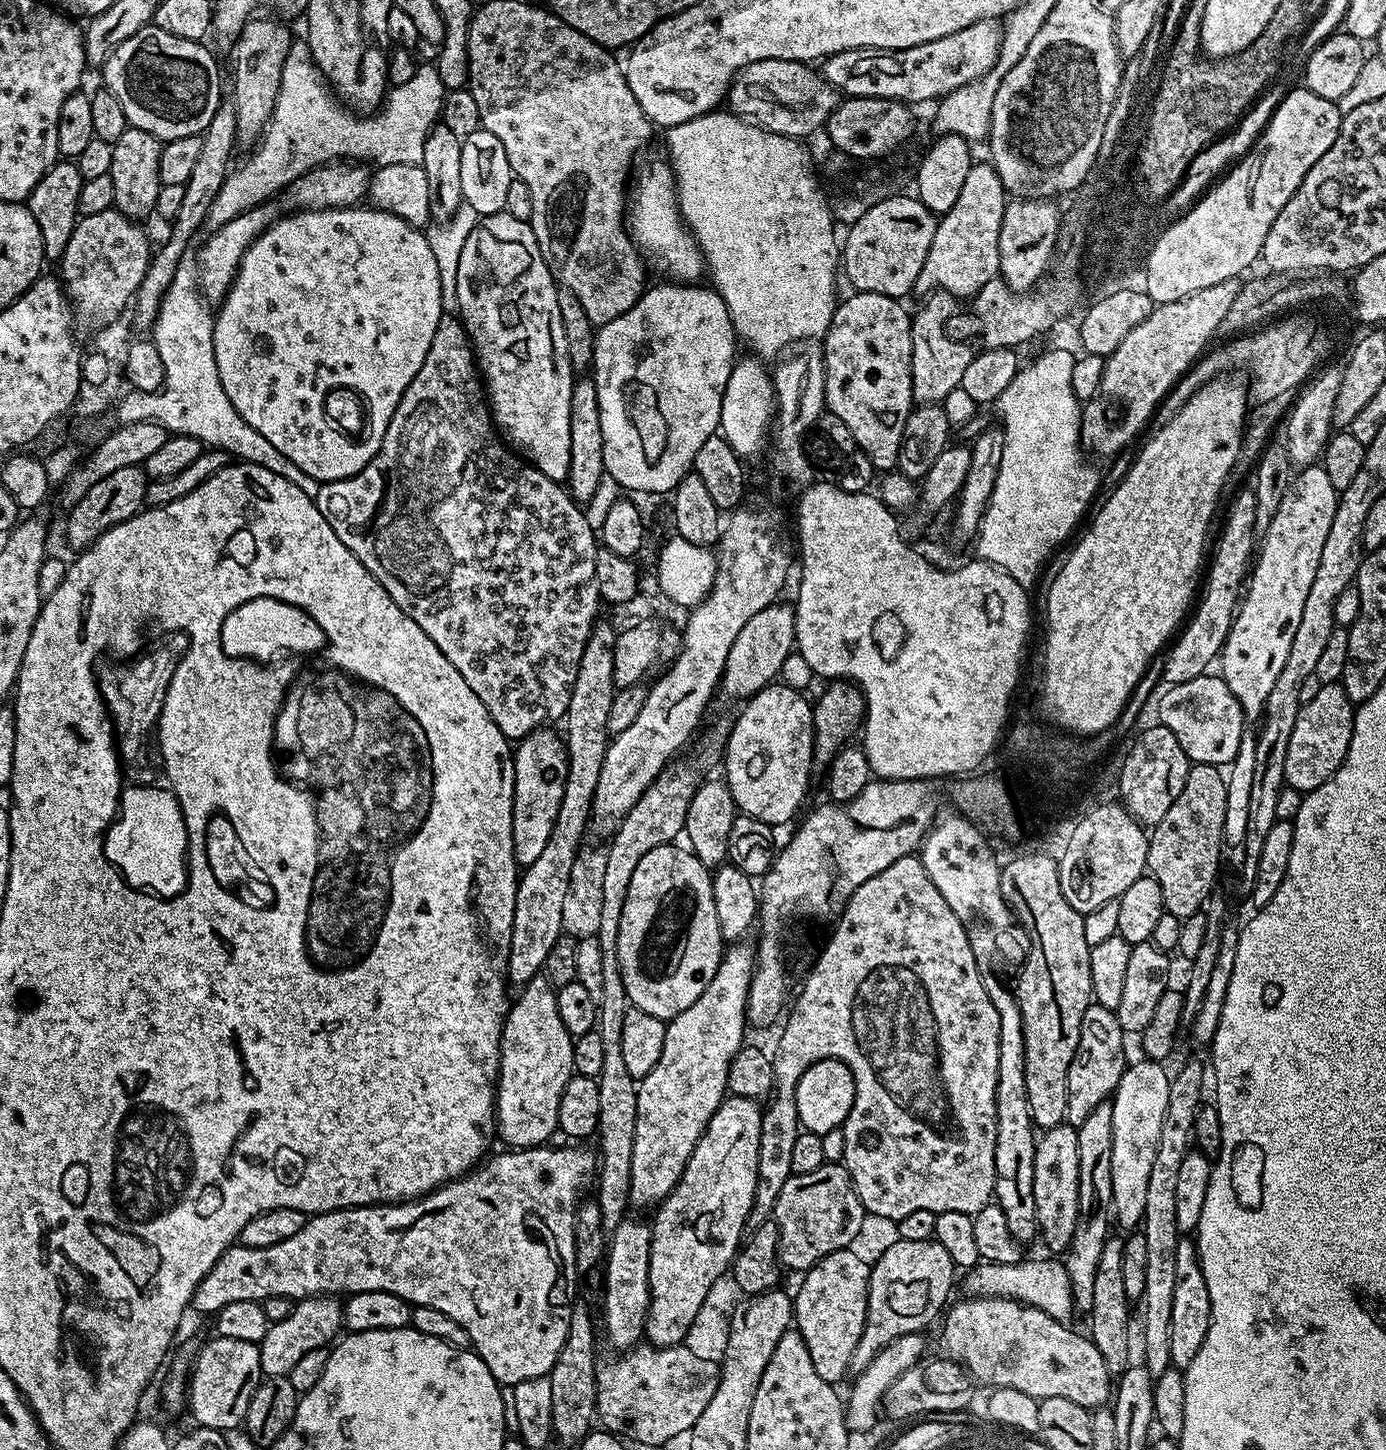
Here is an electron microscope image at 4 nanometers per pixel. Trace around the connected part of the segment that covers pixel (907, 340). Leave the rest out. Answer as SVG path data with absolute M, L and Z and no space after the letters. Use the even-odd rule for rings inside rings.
M853 291L852 296L848 296L839 301L836 306L836 312L832 316L832 321L828 327L828 331L822 337L822 351L824 353L825 362L825 405L827 411L833 412L838 418L842 418L842 422L846 422L846 426L850 430L850 434L854 434L854 442L857 449L865 452L872 460L873 469L892 470L895 469L896 459L898 458L898 450L900 443L904 437L904 427L906 427L906 418L914 407L912 398L912 316L903 308L901 301L895 296L887 296L886 294L874 294L873 292L857 292Z

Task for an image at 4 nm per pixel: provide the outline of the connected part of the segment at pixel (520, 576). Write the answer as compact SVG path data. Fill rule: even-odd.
M445 314L438 322L438 330L434 330L434 338L430 350L426 354L426 362L422 362L422 370L414 374L414 382L404 392L399 406L394 410L392 421L388 424L386 434L380 443L378 454L358 474L345 480L330 480L321 483L318 494L314 497L318 510L330 522L334 534L352 553L370 570L370 574L394 598L398 607L408 615L446 654L446 658L466 678L466 686L478 694L478 698L486 706L486 710L494 718L498 730L507 736L509 741L519 742L549 722L565 715L570 702L570 694L574 686L574 678L578 674L578 666L582 660L582 650L586 646L588 636L592 633L593 624L597 623L596 604L596 554L598 536L594 524L584 517L585 509L572 499L571 495L557 481L546 478L531 464L525 462L507 443L502 442L498 429L492 419L490 405L486 399L486 388L470 347L468 332L456 314Z

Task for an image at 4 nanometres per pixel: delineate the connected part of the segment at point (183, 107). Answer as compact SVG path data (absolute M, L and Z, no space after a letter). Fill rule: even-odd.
M149 26L126 38L126 42L108 55L107 62L102 65L102 84L118 98L131 127L146 130L146 134L154 134L161 142L204 133L206 126L210 126L210 118L214 118L222 103L220 68L204 46L199 40L174 38L174 34L166 34L166 30Z

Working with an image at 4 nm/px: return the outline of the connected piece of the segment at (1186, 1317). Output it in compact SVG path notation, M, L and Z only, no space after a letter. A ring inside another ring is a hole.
M1180 1238L1176 1241L1176 1281L1174 1298L1170 1306L1170 1358L1171 1367L1186 1370L1198 1358L1202 1342L1206 1342L1208 1327L1212 1321L1212 1303L1210 1290L1204 1281L1204 1265L1196 1252L1196 1241L1192 1238Z

